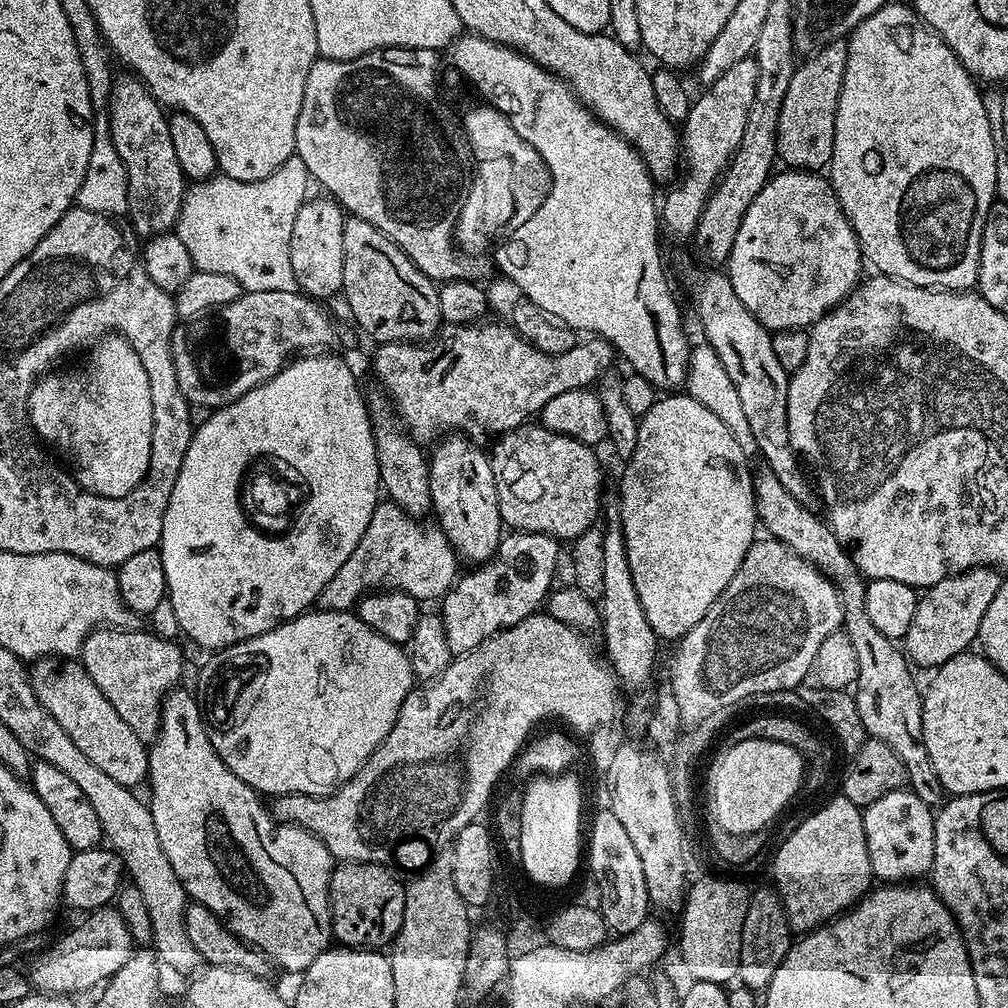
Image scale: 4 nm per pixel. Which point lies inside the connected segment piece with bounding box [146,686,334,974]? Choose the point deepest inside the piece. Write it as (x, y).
(269, 886)

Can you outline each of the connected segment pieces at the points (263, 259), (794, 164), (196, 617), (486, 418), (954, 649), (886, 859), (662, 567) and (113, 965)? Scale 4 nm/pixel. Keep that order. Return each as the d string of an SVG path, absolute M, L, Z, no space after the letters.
M223 174L213 175L212 184L207 180L197 181L185 191L174 235L182 238L193 265L201 272L227 274L247 292L297 292L297 279L290 265L290 237L294 228L292 216L297 216L299 208L292 208L292 212L288 212L288 204L284 204L288 196L284 196L284 192L288 192L288 188L268 184L268 177L264 178L264 184L242 182Z
M847 39L835 40L807 57L805 64L795 65L790 86L782 101L781 114L777 120L776 155L785 160L792 170L824 170L831 165L834 150L834 122L838 110L838 98L844 81Z
M304 354L293 359L274 378L242 394L224 408L209 411L205 415L208 417L195 425L186 458L182 458L178 482L174 482L174 494L170 494L170 502L166 506L158 549L165 571L166 600L168 604L172 603L172 616L177 626L200 648L228 648L231 644L249 640L258 634L266 634L285 620L303 616L319 601L326 582L330 582L330 578L342 570L342 562L354 554L354 546L358 546L362 534L366 534L366 526L370 526L370 514L374 514L376 505L381 503L382 485L376 457L376 439L372 433L365 393L360 393L361 385L350 374L344 358L324 355L328 354Z
M488 318L474 324L441 327L438 335L427 346L416 342L380 344L372 353L371 371L380 379L381 386L385 388L381 389L392 401L397 416L408 429L408 435L417 444L431 445L439 441L442 434L451 432L463 434L473 442L480 442L483 436L496 438L521 424L529 423L546 406L546 402L550 402L550 398L566 394L566 390L592 388L611 369L608 367L612 364L614 349L611 343L596 338L585 340L588 340L585 344L584 341L578 342L562 354L548 356L545 352L539 352L534 345L527 344L511 323L499 324Z
M992 566L967 568L927 589L916 601L914 618L910 618L910 626L902 641L902 651L909 661L917 669L935 670L950 658L969 651L977 643L982 614L986 614L986 606L994 602L1001 579L1001 573Z
M907 787L894 790L890 794L882 794L878 802L863 809L864 829L866 830L866 850L870 854L872 875L880 882L916 882L927 877L934 862L934 819L933 809L918 794L914 794Z
M680 394L661 395L654 402L654 406L650 406L650 410L646 410L646 414L639 417L638 446L632 457L623 465L624 477L620 480L620 497L618 497L620 525L624 527L624 541L630 558L630 574L634 574L634 586L638 589L642 610L646 610L646 622L650 622L650 626L661 641L672 640L671 642L679 641L681 636L686 635L694 626L698 626L698 622L702 622L706 610L714 606L718 594L722 594L722 590L730 586L730 578L734 578L738 566L742 566L746 558L749 546L758 536L756 491L752 489L753 477L750 475L750 468L748 472L749 461L738 446L738 442L734 442L734 434L730 434L730 430L726 430L726 422L722 422L718 414L710 414L710 410L702 406L702 402L687 394L676 395Z
M105 906L87 913L77 928L72 928L60 941L49 943L26 968L31 987L40 994L76 994L87 988L95 989L112 979L112 975L130 958L134 945L126 922L116 913L115 907Z

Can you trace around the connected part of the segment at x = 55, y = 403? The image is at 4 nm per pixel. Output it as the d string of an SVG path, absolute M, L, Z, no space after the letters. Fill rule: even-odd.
M109 334L97 340L95 344L91 345L88 354L88 361L85 362L84 368L76 368L73 372L53 371L51 374L45 374L37 380L36 384L32 387L32 393L28 399L28 418L32 422L33 432L36 433L41 441L47 442L49 440L50 443L57 444L72 459L73 466L77 468L74 472L75 478L85 492L93 492L106 498L122 498L126 494L130 494L130 490L134 490L144 481L144 475L150 466L150 454L152 453L150 378L146 374L146 366L142 366L142 358L134 350L134 346L129 340L124 339L119 334Z

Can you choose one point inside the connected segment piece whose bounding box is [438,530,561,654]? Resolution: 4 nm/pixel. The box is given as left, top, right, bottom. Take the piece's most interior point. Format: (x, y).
(514, 584)

